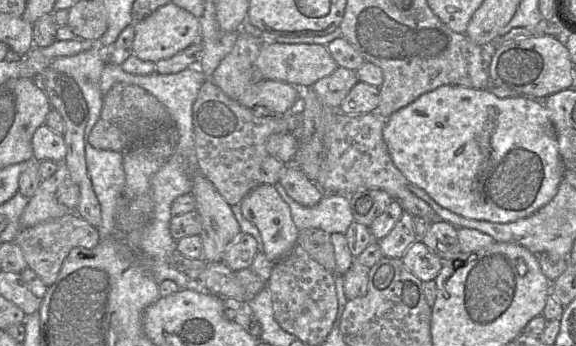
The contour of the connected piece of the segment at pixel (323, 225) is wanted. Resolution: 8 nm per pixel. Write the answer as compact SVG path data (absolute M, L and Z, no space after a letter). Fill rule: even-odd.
M279 182L273 186L289 206L293 223L299 231L314 227L329 234L345 234L354 221L349 197L346 195L324 194L318 204L307 207L293 200Z

